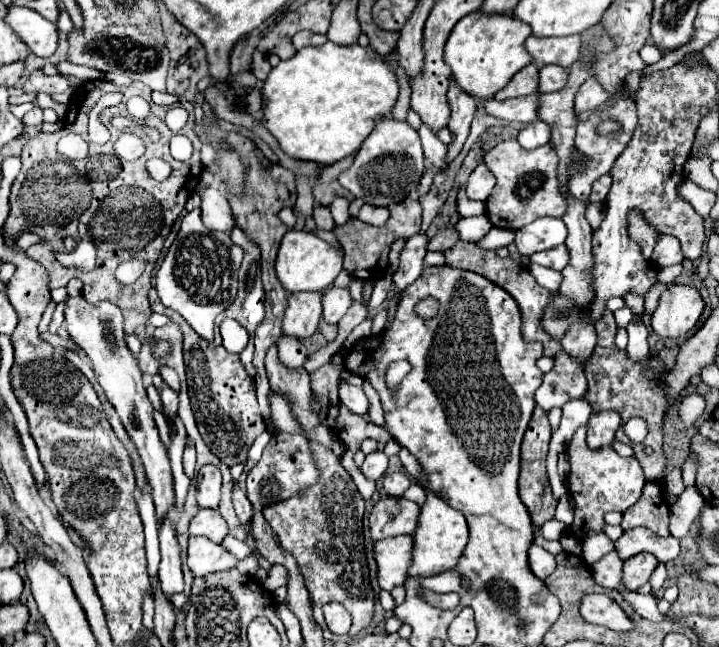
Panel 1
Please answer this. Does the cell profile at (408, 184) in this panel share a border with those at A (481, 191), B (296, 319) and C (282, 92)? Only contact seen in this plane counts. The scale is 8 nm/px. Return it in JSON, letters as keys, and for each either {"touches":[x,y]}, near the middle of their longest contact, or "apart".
{"A":"apart","B":"apart","C":{"touches":[371,131]}}

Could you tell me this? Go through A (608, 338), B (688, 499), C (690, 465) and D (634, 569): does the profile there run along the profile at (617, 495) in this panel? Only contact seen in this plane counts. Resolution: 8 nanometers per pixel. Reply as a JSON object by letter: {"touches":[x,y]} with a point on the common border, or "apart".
{"A":{"touches":[641,466]},"B":"apart","C":"apart","D":"apart"}

